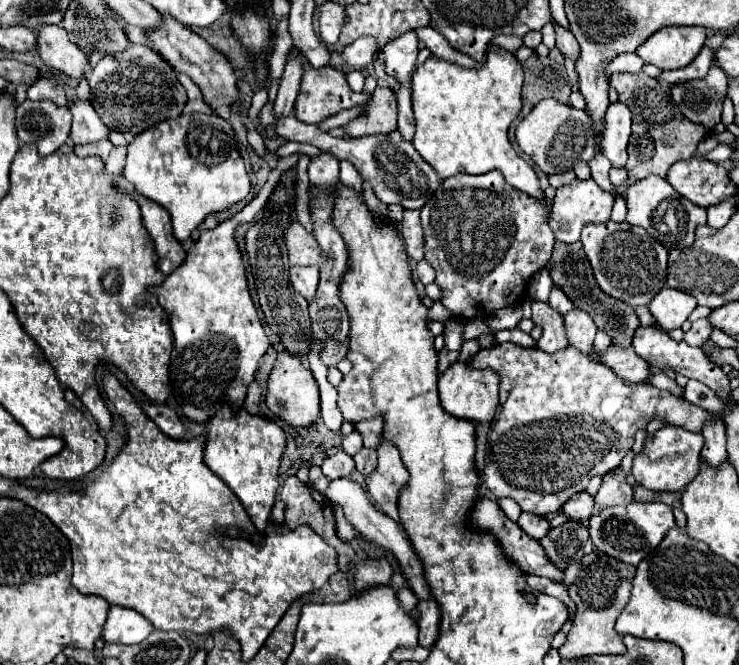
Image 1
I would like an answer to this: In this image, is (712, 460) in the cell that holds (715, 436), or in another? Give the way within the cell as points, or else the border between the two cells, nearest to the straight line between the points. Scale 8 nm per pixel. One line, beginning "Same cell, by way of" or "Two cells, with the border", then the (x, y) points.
Same cell, by way of (718, 447)

